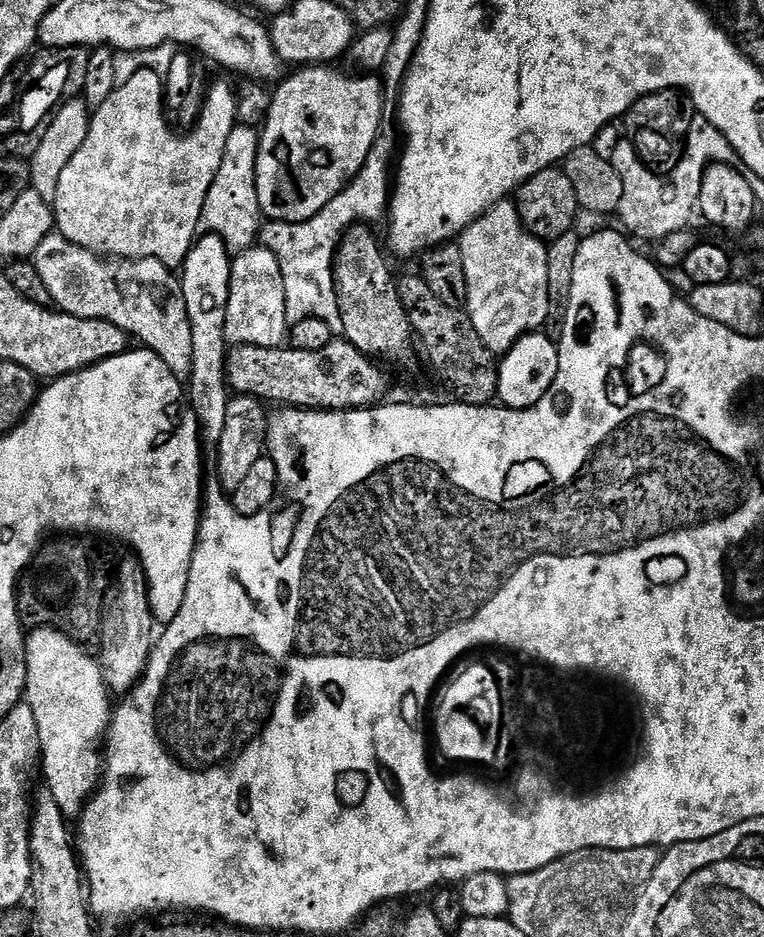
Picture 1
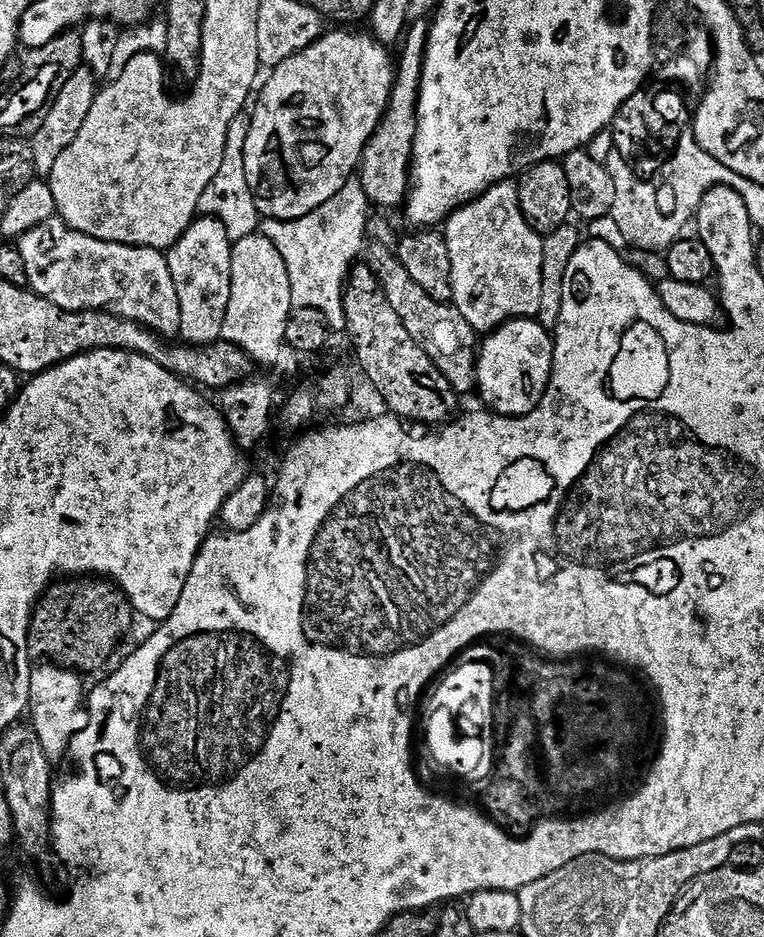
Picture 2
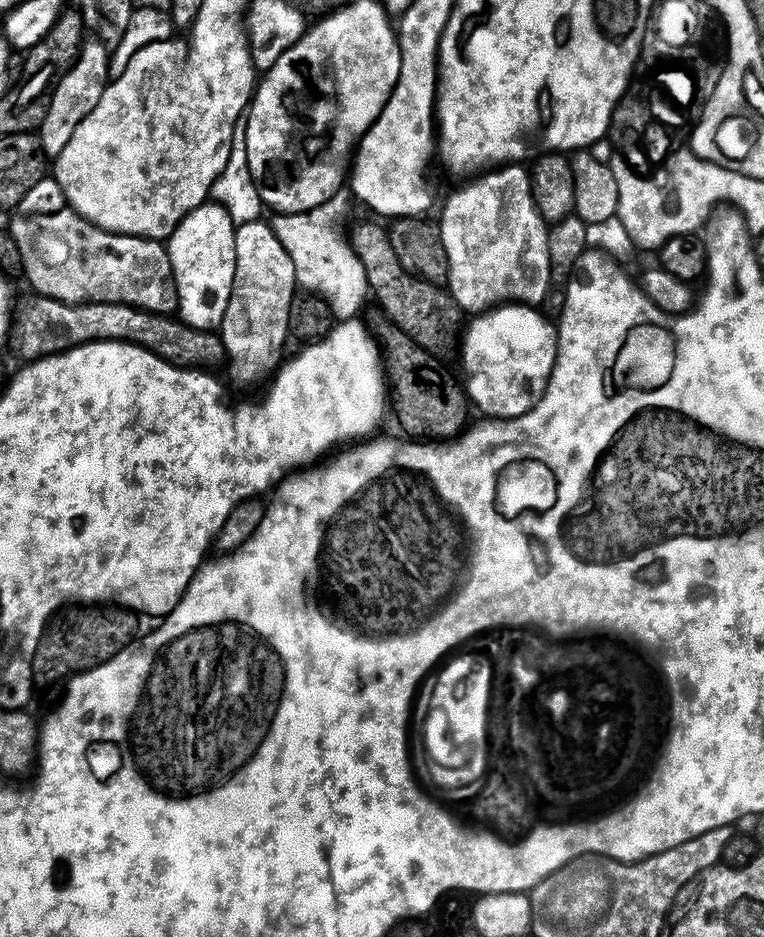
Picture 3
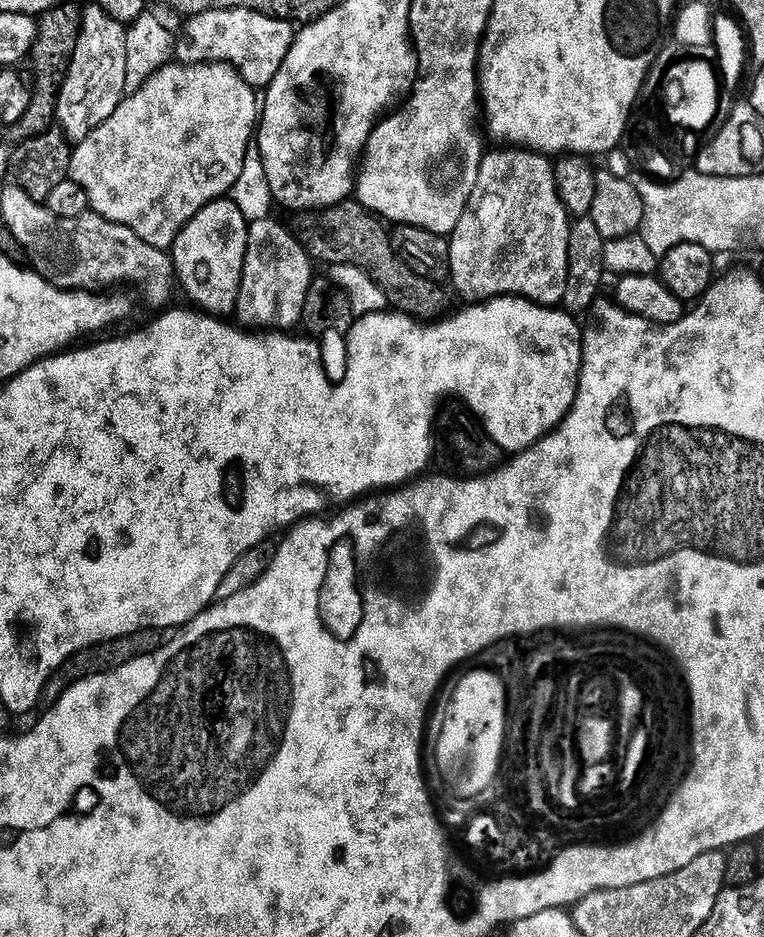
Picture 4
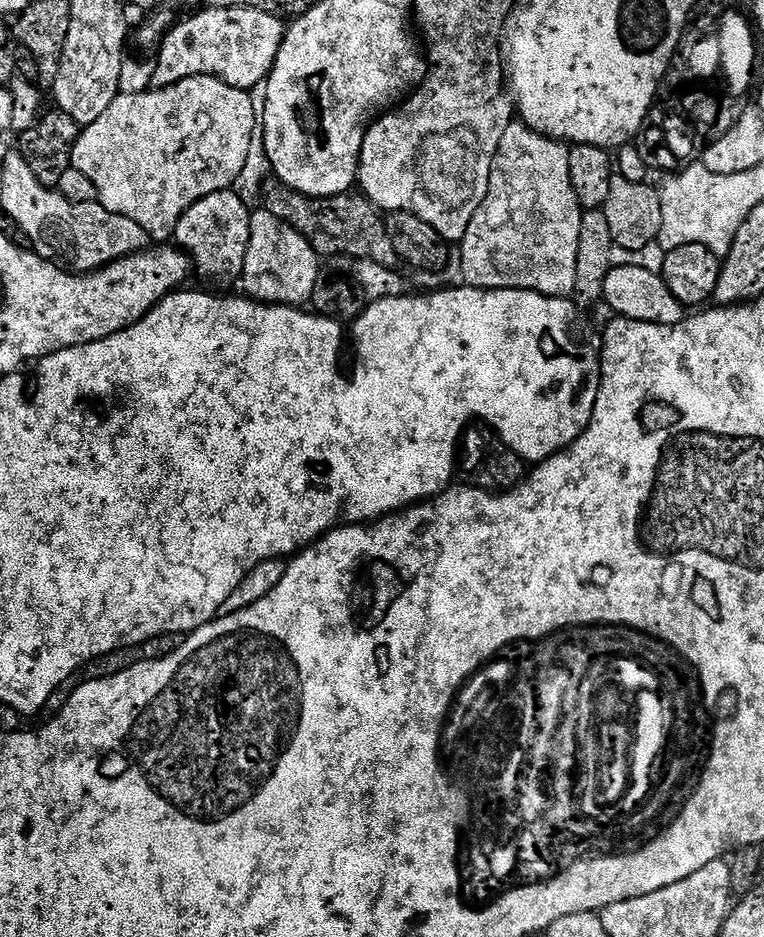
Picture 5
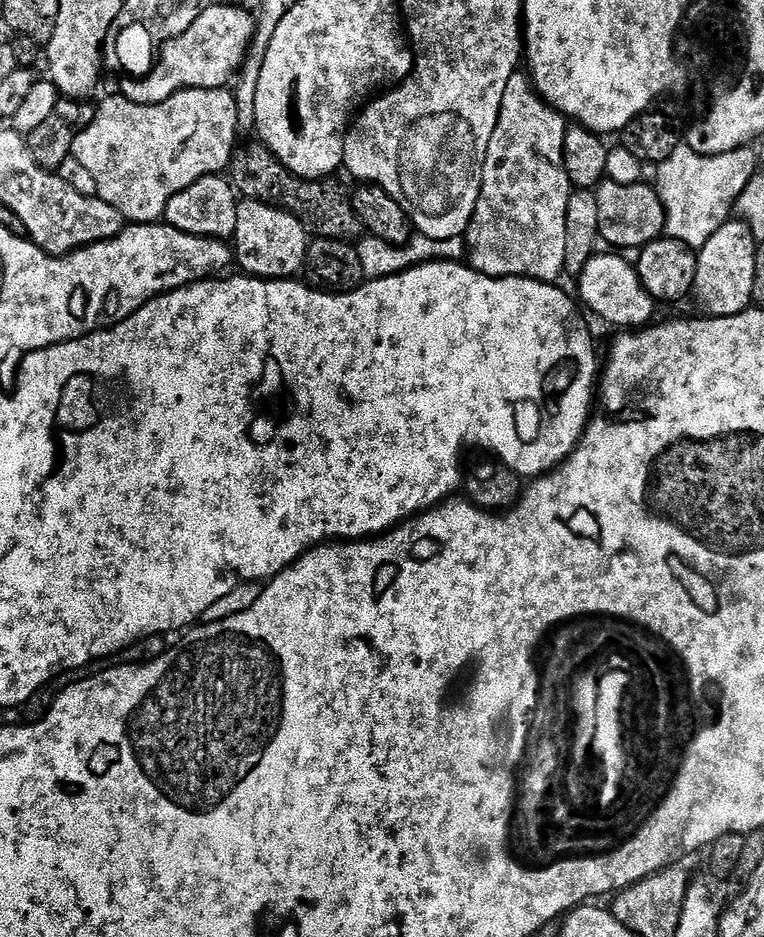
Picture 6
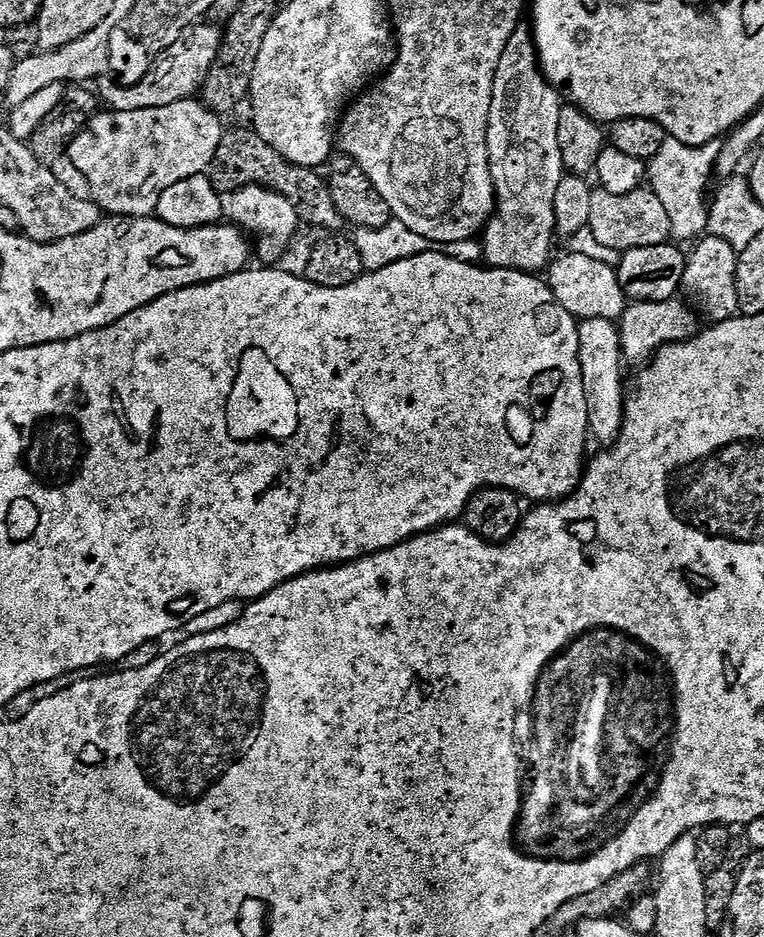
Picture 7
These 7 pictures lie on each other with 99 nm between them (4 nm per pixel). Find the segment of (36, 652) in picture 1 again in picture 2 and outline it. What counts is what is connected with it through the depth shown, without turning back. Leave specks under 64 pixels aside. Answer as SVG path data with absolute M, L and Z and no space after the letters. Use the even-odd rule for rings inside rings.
M44 662L44 664L39 668L39 666L33 667L32 677L30 678L30 684L28 689L30 690L29 704L30 726L38 734L38 738L42 742L42 750L46 750L49 760L53 762L59 762L63 758L64 752L69 751L70 745L72 743L73 736L90 723L90 716L84 713L84 708L86 709L86 687L80 681L81 673L79 671L73 670L71 667L63 666L64 668L59 668L59 663L56 662Z

